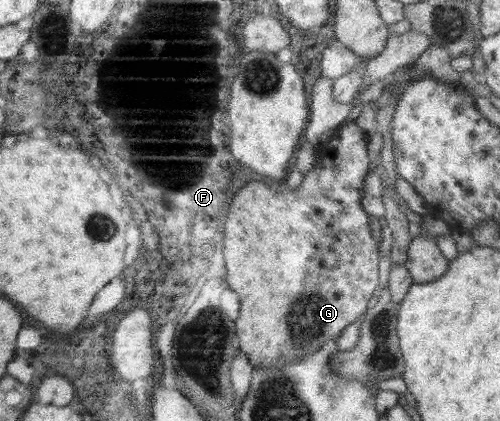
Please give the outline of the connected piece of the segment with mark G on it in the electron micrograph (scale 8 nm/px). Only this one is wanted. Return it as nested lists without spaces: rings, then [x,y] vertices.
[[[350,122],[347,125],[341,125],[336,134],[323,145],[319,145],[316,149],[316,155],[320,158],[318,164],[303,175],[301,185],[292,190],[288,187],[286,190],[272,188],[267,183],[259,183],[259,181],[251,181],[247,185],[243,185],[235,197],[233,197],[233,205],[229,207],[229,217],[225,221],[225,265],[227,265],[227,283],[229,287],[239,295],[241,301],[241,311],[239,311],[239,319],[235,321],[237,325],[236,334],[238,337],[239,349],[247,353],[249,363],[251,365],[259,365],[259,367],[279,367],[285,365],[289,361],[296,361],[302,355],[313,353],[329,340],[335,340],[340,336],[341,331],[350,323],[353,323],[366,313],[369,307],[369,300],[373,293],[379,290],[379,246],[380,244],[373,239],[370,233],[370,223],[373,220],[361,205],[363,196],[363,178],[368,173],[369,154],[367,153],[367,144],[369,135],[357,126],[356,122]]]

